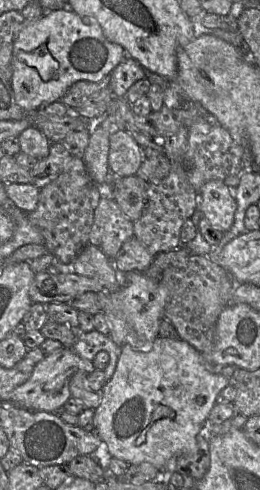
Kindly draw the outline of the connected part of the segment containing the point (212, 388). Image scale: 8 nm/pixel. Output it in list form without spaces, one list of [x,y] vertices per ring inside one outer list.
[[[157,337],[149,351],[141,351],[127,343],[121,348],[115,371],[103,387],[100,404],[95,410],[94,424],[102,448],[112,457],[130,465],[150,463],[160,471],[174,457],[196,454],[197,434],[208,420],[217,396],[226,387],[229,378],[210,372],[200,354],[181,339]]]

